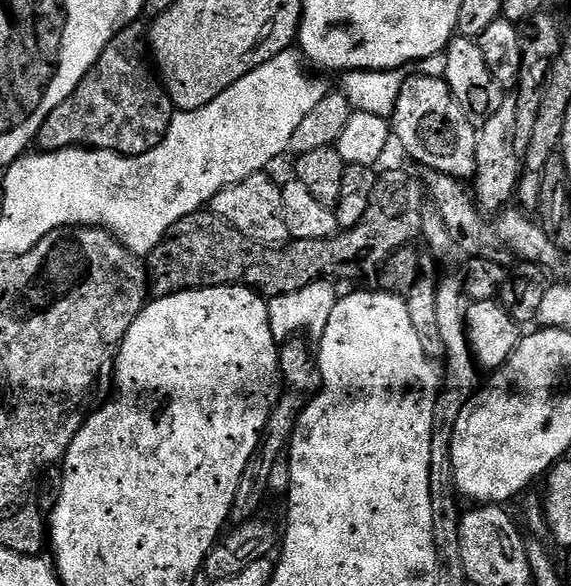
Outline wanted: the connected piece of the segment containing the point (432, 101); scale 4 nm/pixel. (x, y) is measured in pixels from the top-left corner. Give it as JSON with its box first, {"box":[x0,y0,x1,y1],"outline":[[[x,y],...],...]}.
{"box":[391,73,478,181],"outline":[[[418,73],[411,75],[404,80],[391,116],[391,131],[396,142],[398,139],[401,142],[402,149],[415,162],[421,163],[422,168],[434,167],[437,172],[442,172],[444,175],[455,176],[462,181],[468,180],[474,174],[476,165],[478,128],[475,126],[474,120],[459,105],[459,101],[453,99],[451,89],[444,78],[437,79]]]}

